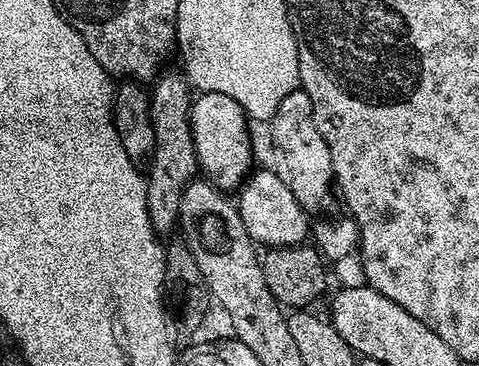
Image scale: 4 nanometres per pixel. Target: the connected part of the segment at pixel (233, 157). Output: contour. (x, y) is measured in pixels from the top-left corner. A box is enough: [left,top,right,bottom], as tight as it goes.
[190,92,252,194]

